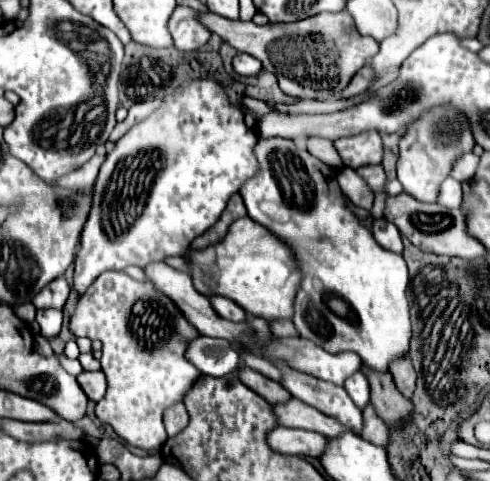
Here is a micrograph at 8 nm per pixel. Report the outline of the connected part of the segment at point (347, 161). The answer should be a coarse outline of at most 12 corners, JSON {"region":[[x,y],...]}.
{"region":[[376,131],[336,139],[346,167],[378,165],[384,157]]}

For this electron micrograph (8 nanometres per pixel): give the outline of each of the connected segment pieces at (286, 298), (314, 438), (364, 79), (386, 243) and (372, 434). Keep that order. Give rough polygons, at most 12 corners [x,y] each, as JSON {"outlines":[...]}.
{"outlines":[[[252,221],[190,251],[194,287],[250,315],[292,319],[288,243]],[[276,427],[268,443],[278,453],[320,457],[328,437]],[[368,65],[354,75],[338,97],[350,99],[364,93],[374,71]],[[374,221],[374,239],[392,253],[404,251],[396,225]],[[372,405],[364,409],[362,437],[388,447],[388,427]]]}

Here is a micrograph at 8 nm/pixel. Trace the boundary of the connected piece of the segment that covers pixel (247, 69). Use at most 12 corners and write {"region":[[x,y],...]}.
{"region":[[238,53],[232,65],[236,73],[256,75],[262,71],[258,59]]}

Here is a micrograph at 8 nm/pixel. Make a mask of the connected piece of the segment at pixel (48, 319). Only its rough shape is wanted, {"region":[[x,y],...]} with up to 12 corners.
{"region":[[40,309],[36,321],[44,337],[56,337],[62,327],[60,309]]}

